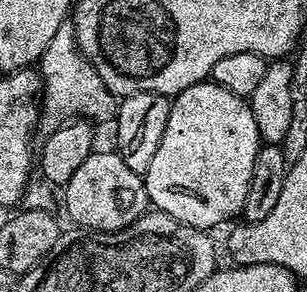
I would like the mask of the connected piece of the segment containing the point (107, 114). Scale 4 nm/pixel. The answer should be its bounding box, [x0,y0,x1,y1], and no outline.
[40,24,120,132]

